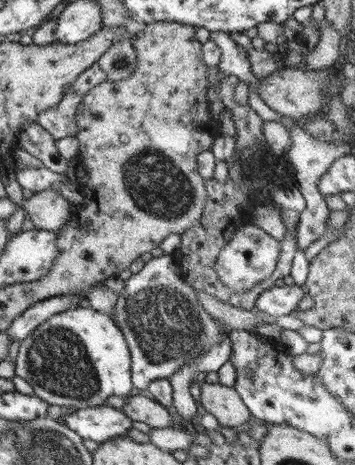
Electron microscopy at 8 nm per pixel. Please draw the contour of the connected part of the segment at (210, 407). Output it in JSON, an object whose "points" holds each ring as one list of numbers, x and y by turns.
{"points":[[204,382,200,392,197,404,204,408,205,413,213,415,222,427,241,429,252,416,232,387,227,388,219,383,211,385]]}

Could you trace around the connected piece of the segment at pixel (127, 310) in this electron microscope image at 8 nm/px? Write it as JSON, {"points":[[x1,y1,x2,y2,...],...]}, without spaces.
{"points":[[173,255,152,257,139,272,132,274,123,282,123,294,116,298,112,318,117,328,123,333,131,358,131,385,135,393,145,393,147,386,157,379,167,379,175,370,195,359,205,347,213,347,228,333,215,326,213,320,197,300,197,294,187,282,180,278,179,265]]}

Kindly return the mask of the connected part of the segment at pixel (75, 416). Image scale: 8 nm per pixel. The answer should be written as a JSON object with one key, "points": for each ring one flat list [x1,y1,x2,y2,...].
{"points":[[94,406,77,409,59,421,82,439,105,442,109,438,123,437,132,429,132,421,121,410,111,406]]}

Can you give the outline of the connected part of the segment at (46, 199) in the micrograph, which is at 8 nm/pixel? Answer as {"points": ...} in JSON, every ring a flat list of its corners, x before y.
{"points":[[51,189,34,193,21,207,27,212,33,228,49,232,57,232,67,223,72,208,67,199]]}

